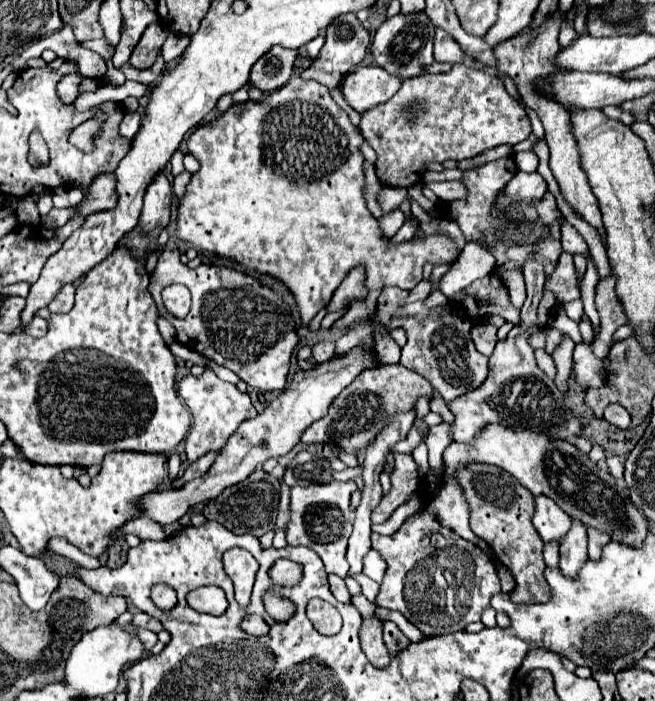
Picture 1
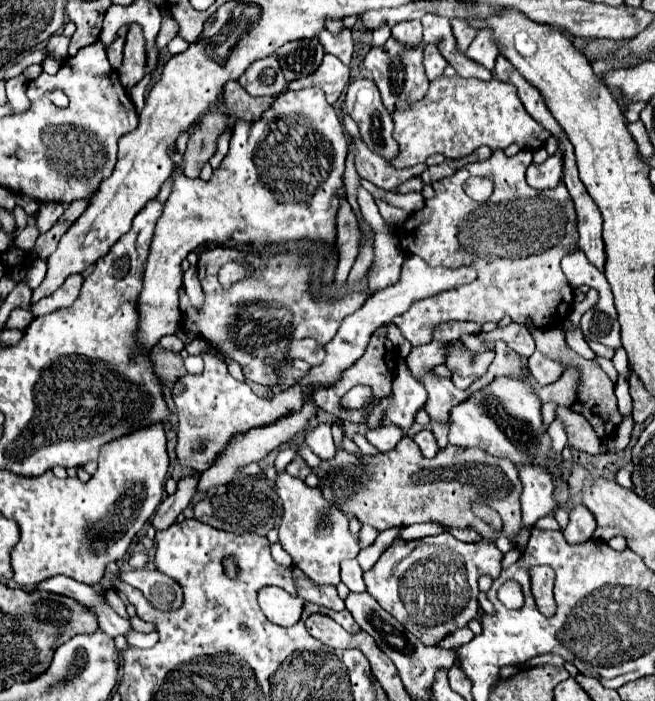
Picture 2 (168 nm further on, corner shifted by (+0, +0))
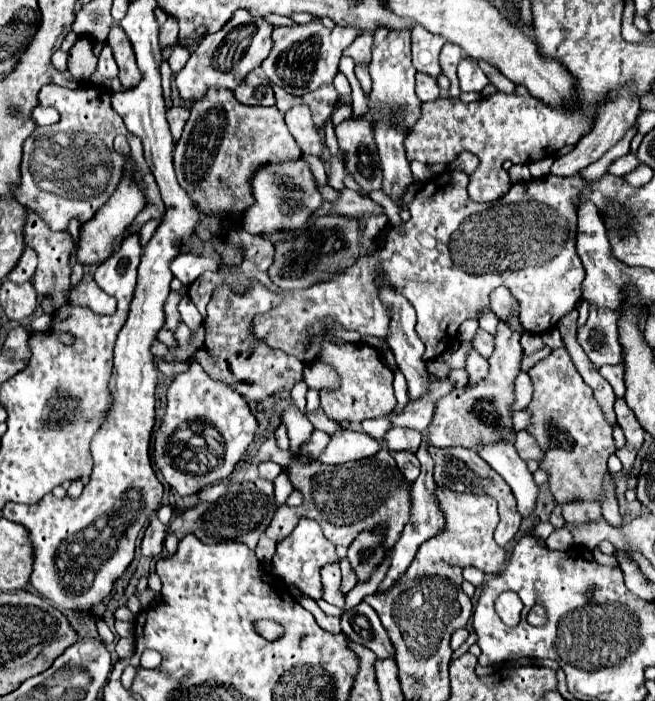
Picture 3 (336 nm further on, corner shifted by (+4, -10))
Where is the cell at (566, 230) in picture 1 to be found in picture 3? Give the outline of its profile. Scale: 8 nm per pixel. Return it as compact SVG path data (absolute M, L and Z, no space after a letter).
M589 304L589 318L577 330L577 342L595 366L621 364L621 344L617 336L617 314L613 310L595 310Z

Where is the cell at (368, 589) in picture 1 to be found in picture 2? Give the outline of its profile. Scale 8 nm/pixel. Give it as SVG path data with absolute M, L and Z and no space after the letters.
M343 560L341 562L341 582L349 588L349 592L363 592L363 570L357 564L357 560Z

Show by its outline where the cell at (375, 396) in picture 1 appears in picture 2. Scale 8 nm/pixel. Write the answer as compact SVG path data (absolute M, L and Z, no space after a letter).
M351 388L351 392L347 392L347 396L343 396L343 406L347 408L361 408L363 404L367 404L367 400L371 400L371 388Z

